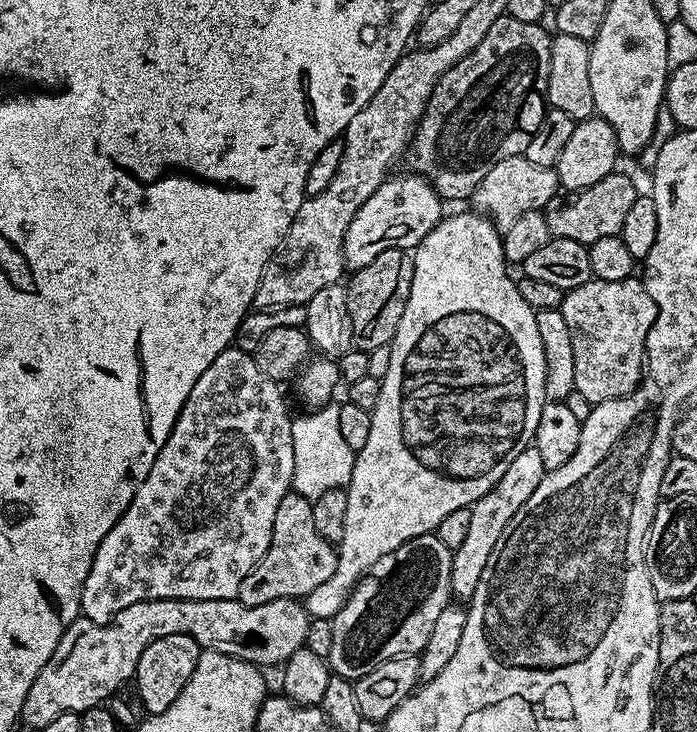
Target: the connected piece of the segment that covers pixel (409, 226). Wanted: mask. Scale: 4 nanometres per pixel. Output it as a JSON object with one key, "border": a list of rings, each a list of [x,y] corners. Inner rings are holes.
{"border":[[[415,174],[407,175],[393,175],[385,180],[366,202],[362,202],[358,214],[354,214],[354,222],[350,222],[350,230],[346,230],[344,239],[344,262],[349,269],[370,266],[378,254],[391,248],[415,249],[445,215],[445,205],[433,190],[432,183]]]}

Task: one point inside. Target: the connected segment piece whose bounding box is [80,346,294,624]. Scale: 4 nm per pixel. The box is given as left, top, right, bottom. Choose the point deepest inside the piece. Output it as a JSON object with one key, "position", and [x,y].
{"position":[202,519]}

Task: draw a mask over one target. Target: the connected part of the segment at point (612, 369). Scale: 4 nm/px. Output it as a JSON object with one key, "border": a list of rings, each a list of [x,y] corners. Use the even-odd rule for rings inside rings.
{"border":[[[595,278],[588,280],[582,286],[565,291],[560,313],[562,318],[566,318],[566,326],[570,326],[570,342],[574,342],[575,392],[594,405],[629,396],[640,387],[646,367],[646,338],[650,334],[650,326],[654,326],[656,321],[656,303],[654,298],[650,298],[643,279],[629,278],[622,282],[606,282]]]}

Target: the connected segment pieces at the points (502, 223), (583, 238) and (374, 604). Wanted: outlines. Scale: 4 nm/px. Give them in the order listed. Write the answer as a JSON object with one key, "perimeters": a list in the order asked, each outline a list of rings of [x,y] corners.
{"perimeters":[[[[524,155],[511,156],[502,158],[502,162],[496,163],[489,170],[486,178],[478,182],[476,191],[472,193],[470,200],[471,203],[476,203],[473,204],[475,211],[487,216],[496,225],[497,232],[502,234],[510,230],[510,225],[520,215],[547,209],[557,199],[556,192],[560,191],[560,179],[555,168],[537,166]]],[[[623,170],[614,171],[602,178],[602,182],[594,182],[594,186],[571,193],[567,197],[569,200],[561,199],[555,206],[549,207],[546,212],[548,225],[553,236],[570,238],[579,244],[590,245],[598,242],[598,238],[618,236],[637,195],[635,182]]],[[[429,534],[408,540],[398,546],[398,550],[378,558],[368,575],[357,582],[342,610],[338,610],[338,614],[331,617],[334,642],[330,645],[330,654],[326,658],[329,669],[337,676],[355,682],[370,674],[370,670],[382,666],[382,662],[419,654],[434,630],[434,621],[437,620],[438,614],[442,614],[452,596],[452,554],[453,549],[442,546],[436,535]]]]}

